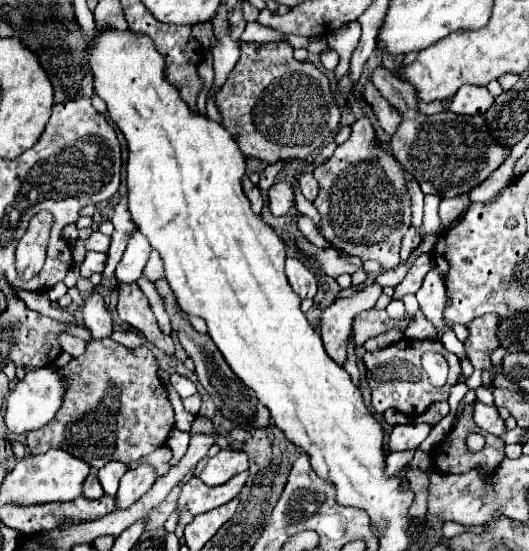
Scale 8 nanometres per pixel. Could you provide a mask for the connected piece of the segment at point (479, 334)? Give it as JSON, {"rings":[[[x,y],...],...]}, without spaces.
{"rings":[[[497,315],[477,317],[477,321],[471,321],[467,325],[469,337],[465,339],[463,345],[465,345],[465,351],[467,351],[467,357],[469,357],[471,365],[475,369],[489,369],[491,371],[489,353],[499,347],[497,325],[499,325]]]}

